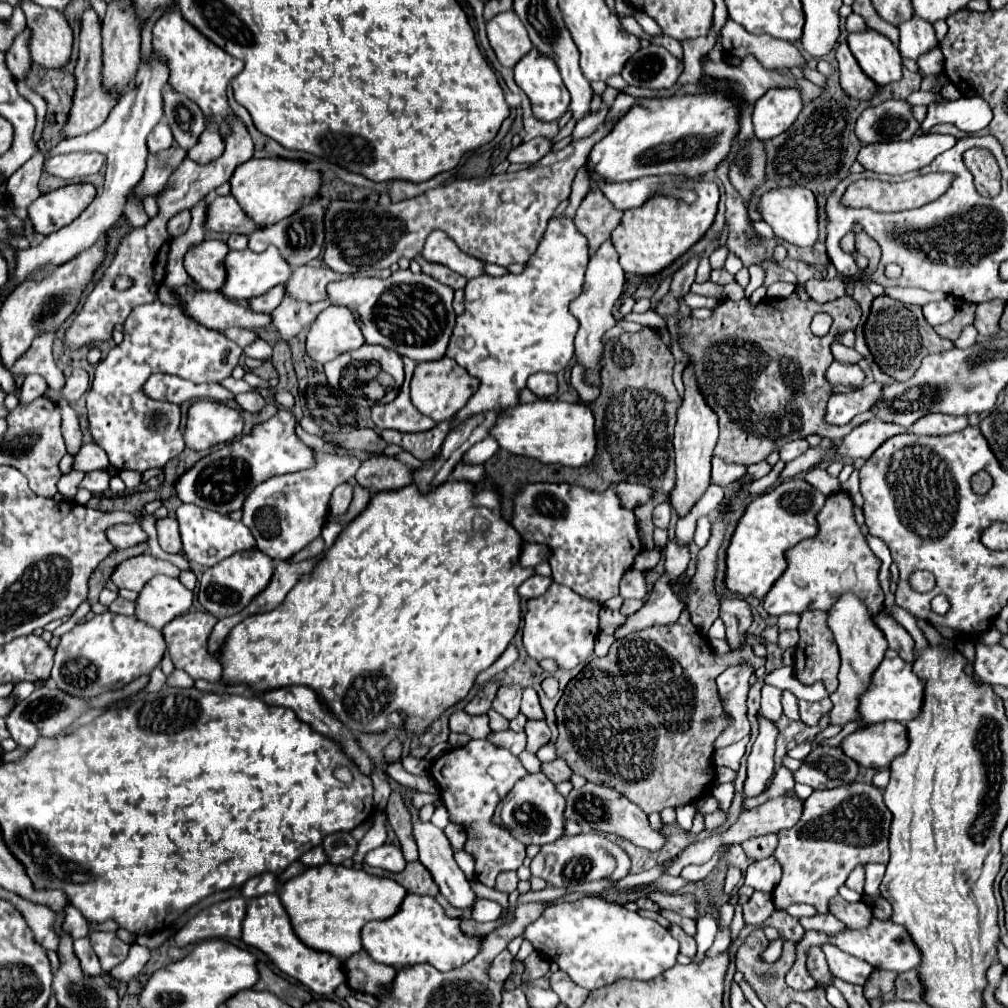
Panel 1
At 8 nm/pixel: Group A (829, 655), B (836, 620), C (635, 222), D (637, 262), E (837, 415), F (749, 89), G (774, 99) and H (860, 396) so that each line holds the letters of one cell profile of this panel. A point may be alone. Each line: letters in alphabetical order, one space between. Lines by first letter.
A
B
C D
E H
F
G

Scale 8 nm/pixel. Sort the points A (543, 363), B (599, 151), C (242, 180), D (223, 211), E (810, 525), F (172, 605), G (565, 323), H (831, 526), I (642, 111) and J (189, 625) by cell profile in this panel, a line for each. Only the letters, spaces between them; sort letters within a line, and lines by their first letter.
A G
B I
C
D
E
F
H
J

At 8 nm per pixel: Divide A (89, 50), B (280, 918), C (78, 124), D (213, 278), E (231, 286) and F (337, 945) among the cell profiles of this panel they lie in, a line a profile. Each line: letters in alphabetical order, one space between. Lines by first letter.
A C
B
D
E
F

